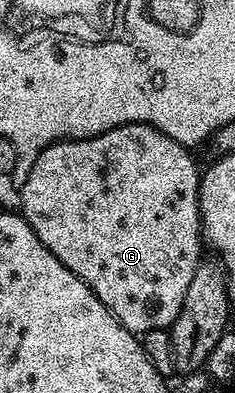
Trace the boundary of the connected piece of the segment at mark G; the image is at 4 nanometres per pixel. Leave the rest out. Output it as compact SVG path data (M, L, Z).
M128 122L122 126L111 128L102 134L96 134L93 138L71 138L62 140L60 142L53 142L50 146L46 146L41 151L39 157L33 161L32 168L29 169L27 180L20 183L19 190L21 190L21 207L20 213L27 220L27 224L31 224L31 228L35 232L35 236L39 236L39 240L43 240L43 244L57 259L65 265L68 270L75 272L75 276L79 276L79 280L83 280L83 284L87 284L87 288L91 288L91 292L95 292L95 296L99 296L99 300L106 306L106 308L119 319L122 324L128 328L133 334L143 336L152 330L169 330L173 325L175 316L179 316L179 308L183 308L183 296L187 296L187 287L191 285L191 276L195 276L195 268L197 263L202 261L203 254L201 254L201 246L203 250L203 239L201 237L201 175L202 171L197 170L197 162L192 158L190 151L186 147L181 146L175 140L171 140L171 136L167 136L163 132L159 132L153 126L149 126L145 122Z

